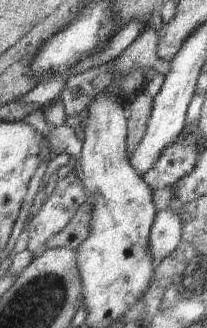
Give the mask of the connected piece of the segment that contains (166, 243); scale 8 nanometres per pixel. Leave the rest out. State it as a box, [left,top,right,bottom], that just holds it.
[149,209,183,265]

